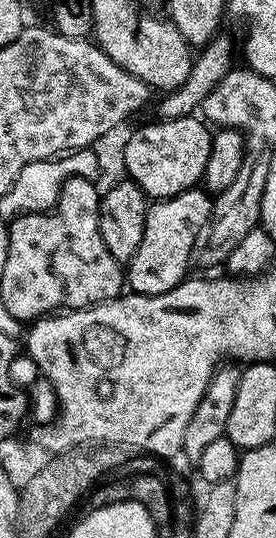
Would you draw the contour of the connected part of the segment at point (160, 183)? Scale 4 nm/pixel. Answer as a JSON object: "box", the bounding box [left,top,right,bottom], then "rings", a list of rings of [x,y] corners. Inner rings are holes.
{"box":[122,114,212,202],"rings":[[[194,114],[175,120],[159,119],[157,123],[136,129],[122,152],[125,175],[142,187],[154,202],[187,192],[205,177],[212,139],[211,129]]]}

